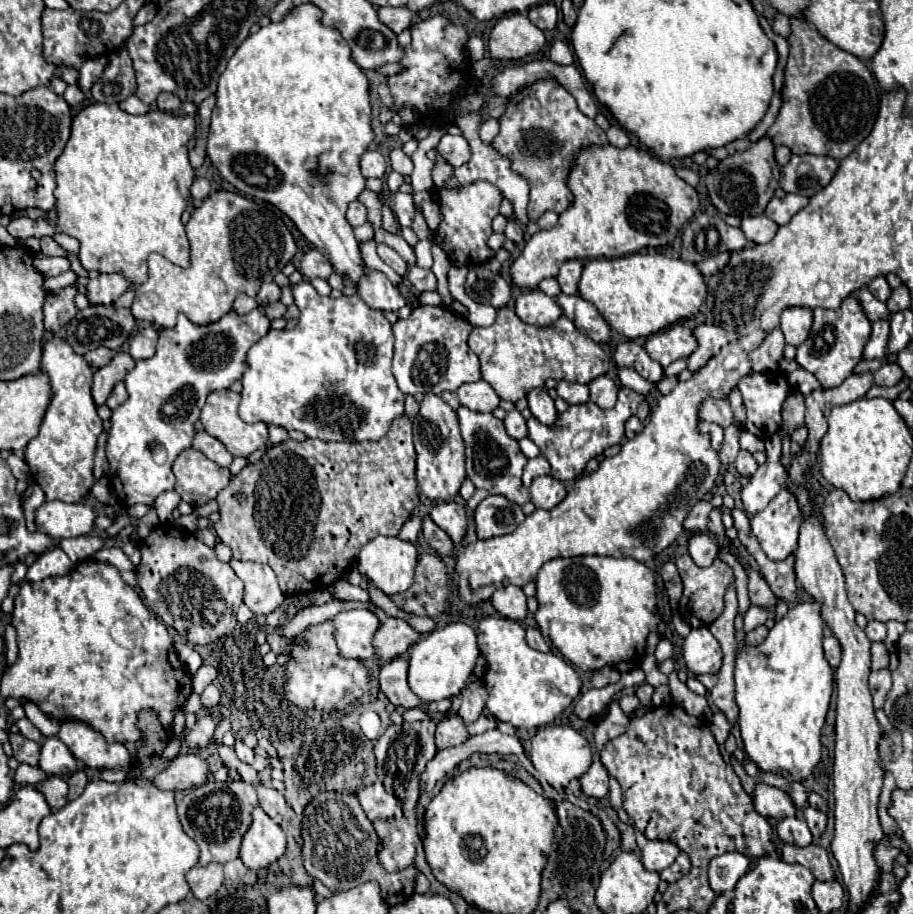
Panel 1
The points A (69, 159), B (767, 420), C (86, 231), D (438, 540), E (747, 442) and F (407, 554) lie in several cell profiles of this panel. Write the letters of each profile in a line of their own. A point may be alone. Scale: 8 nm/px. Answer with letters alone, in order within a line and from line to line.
A C
B
D
E
F

